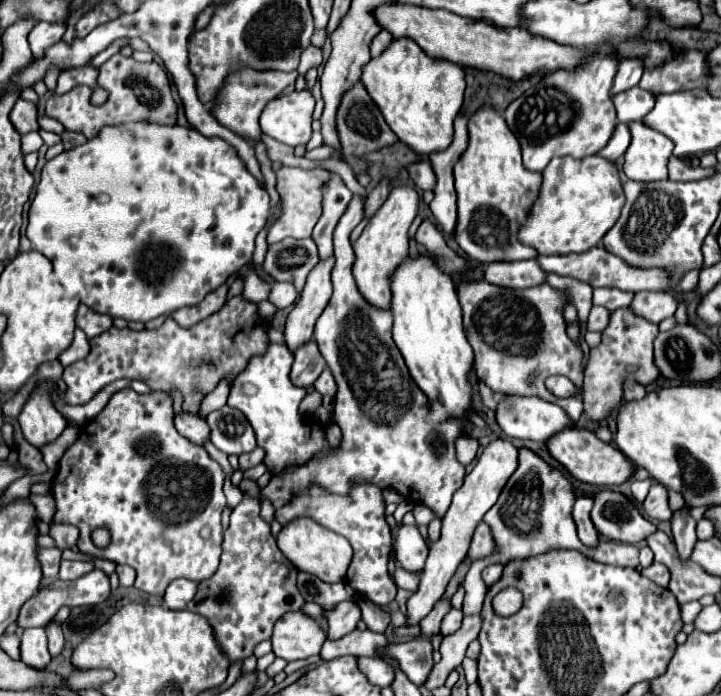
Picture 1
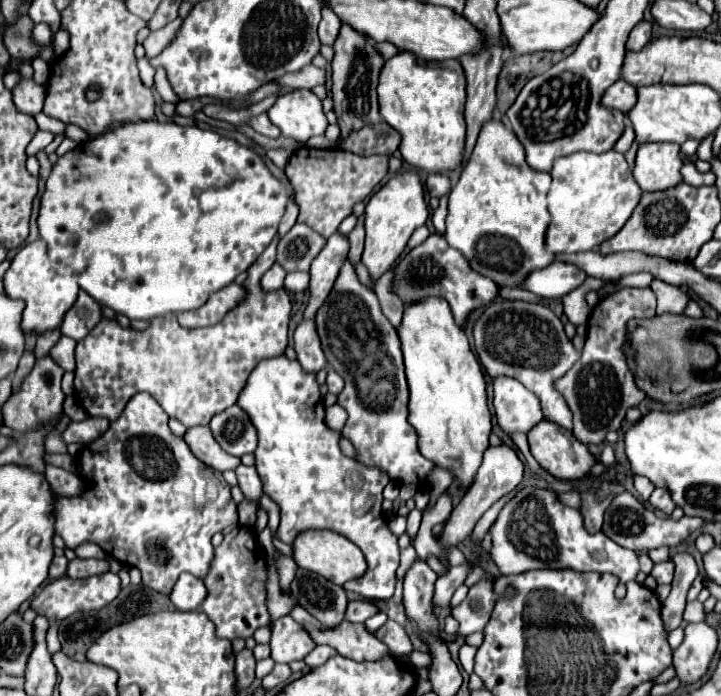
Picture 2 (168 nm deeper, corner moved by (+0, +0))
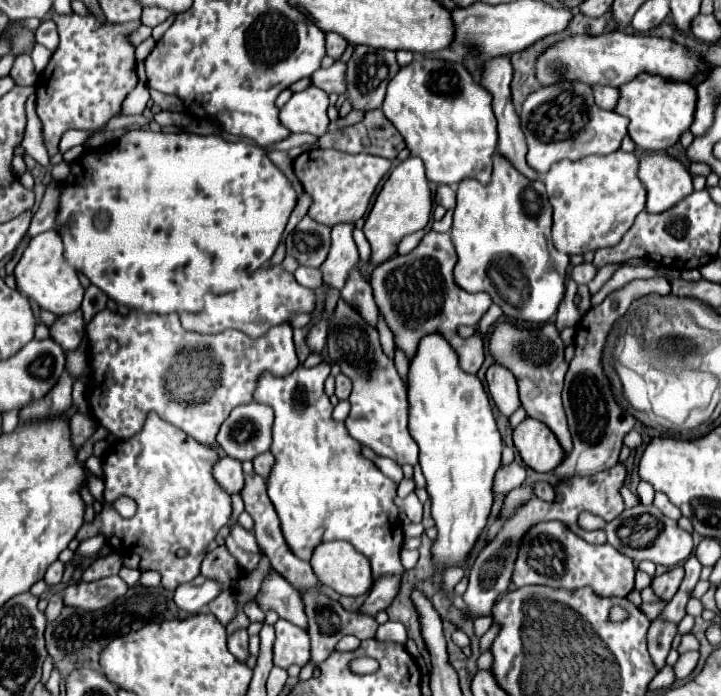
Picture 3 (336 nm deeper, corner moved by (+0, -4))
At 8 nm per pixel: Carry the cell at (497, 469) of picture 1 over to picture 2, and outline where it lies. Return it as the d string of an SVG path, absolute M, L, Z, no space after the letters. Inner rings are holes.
M505 444L501 446L489 446L485 450L485 456L483 456L483 462L475 474L475 480L473 480L473 486L467 488L467 492L463 494L461 502L453 508L449 520L445 522L445 528L439 536L439 544L447 544L447 548L457 548L465 538L469 538L469 534L473 532L477 520L499 500L503 498L505 494L513 492L515 486L521 482L521 476L523 476L523 462L519 460L517 452Z

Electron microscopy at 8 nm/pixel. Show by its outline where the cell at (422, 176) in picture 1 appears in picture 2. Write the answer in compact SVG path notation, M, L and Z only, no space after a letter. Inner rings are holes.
M429 174L427 180L425 180L425 186L427 186L429 194L431 194L431 196L437 196L437 198L449 194L449 190L451 190L449 178L447 178L447 176L439 176L439 174L435 174L435 176Z

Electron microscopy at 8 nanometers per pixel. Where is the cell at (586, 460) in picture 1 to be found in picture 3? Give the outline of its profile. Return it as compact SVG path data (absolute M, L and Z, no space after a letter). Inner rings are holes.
M525 418L513 428L513 444L525 466L535 472L551 472L563 460L563 448L555 440L555 434L535 418Z

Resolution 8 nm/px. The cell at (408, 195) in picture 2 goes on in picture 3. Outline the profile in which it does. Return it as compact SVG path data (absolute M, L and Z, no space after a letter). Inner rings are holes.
M411 156L403 162L399 162L391 170L381 192L377 194L375 204L365 220L365 226L363 226L363 232L365 232L367 240L371 242L371 250L373 250L371 262L381 264L381 262L389 260L391 256L395 256L397 244L401 242L403 236L423 230L429 224L431 210L433 210L433 194L431 194L429 182L425 178L423 162L417 156Z

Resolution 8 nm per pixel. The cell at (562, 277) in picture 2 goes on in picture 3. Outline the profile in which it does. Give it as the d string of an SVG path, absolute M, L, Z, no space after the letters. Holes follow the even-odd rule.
M583 262L583 264L579 264L579 266L573 268L571 278L573 278L577 284L589 284L589 282L595 278L595 274L597 274L597 266Z

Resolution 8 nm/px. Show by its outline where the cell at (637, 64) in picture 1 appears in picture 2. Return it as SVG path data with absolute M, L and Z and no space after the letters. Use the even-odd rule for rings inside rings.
M643 20L631 30L629 40L627 40L629 52L639 52L639 48L643 48L643 46L647 46L647 42L651 42L651 26L653 26L653 22Z

